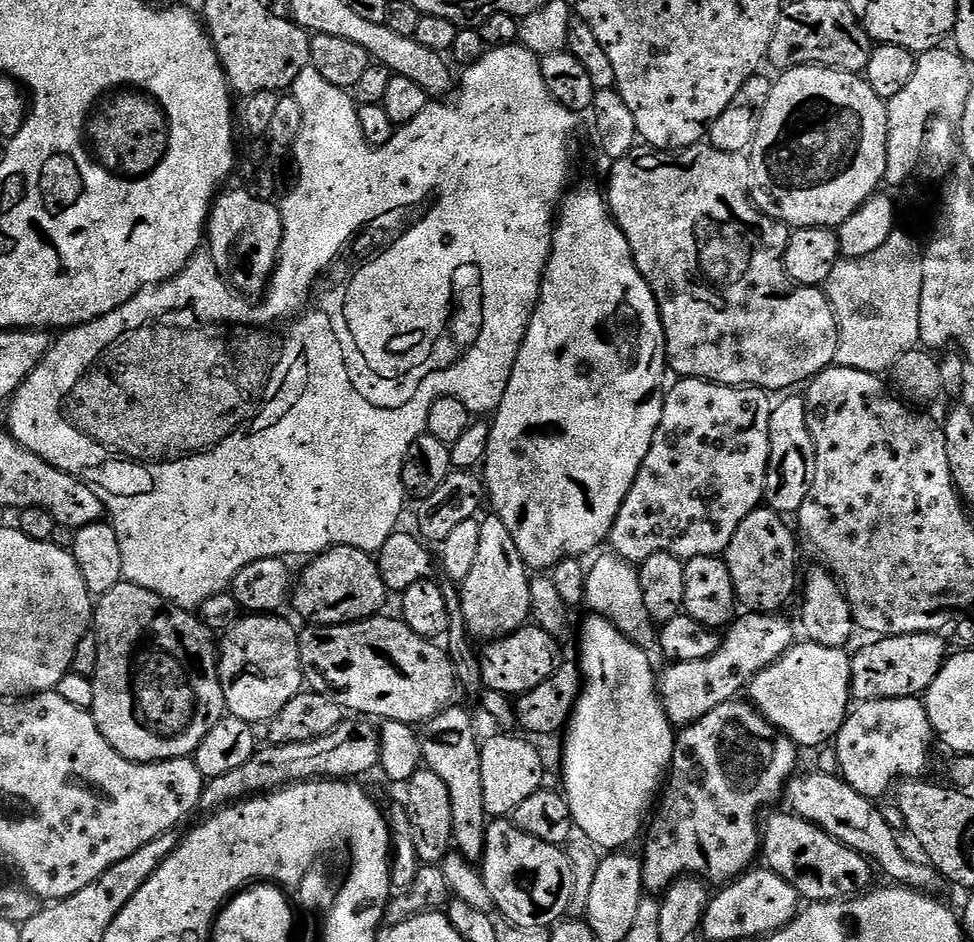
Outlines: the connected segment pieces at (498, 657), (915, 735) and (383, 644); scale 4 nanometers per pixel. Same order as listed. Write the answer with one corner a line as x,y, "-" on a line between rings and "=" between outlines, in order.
525,626
509,636
501,636
499,640
487,641
478,652
485,689
498,691
509,698
519,698
534,690
534,686
542,686
542,682
557,670
556,644
557,637
537,626
=
890,698
889,700
865,700
857,703
848,713
840,733
836,735
836,764
839,775
860,795
879,798
884,791
891,789
894,782
901,778
920,778
928,768
928,751
934,744
932,723
928,711
924,709
923,699
=
377,614
367,620
355,620
353,624
309,625
305,629
299,633
299,638
300,661
307,687
330,698
349,713
380,722
393,720
420,726
420,723
431,722
453,703
452,695
458,692
458,685
447,651
439,643
414,634
403,620
391,620
388,614

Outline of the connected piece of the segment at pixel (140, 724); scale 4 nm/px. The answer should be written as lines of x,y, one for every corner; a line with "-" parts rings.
121,582
118,586
114,586
114,590
110,590
95,601
94,631
98,638
98,666
96,673
92,675
94,706
90,711
102,738
106,738
106,742
110,742
110,746
114,750
118,750
118,754
122,754
122,758
133,760
135,764
153,764
159,760
183,760
196,753
202,738
206,738
206,734
210,734
210,730
214,730
214,726
218,726
218,722
226,714
224,691
220,681
218,640
212,637
215,636
213,629
209,628
199,615
193,614
189,609
180,608
169,600
162,599
150,589
137,584

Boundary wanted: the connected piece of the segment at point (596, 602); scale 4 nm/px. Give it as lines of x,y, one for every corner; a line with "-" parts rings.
615,554
607,555
597,555
596,565
587,569
583,603
592,607
590,609
595,615
604,616
615,623
621,633
637,646
645,650
651,649
651,644
653,647
658,640
658,625
646,611
646,602
642,602
639,571
622,557

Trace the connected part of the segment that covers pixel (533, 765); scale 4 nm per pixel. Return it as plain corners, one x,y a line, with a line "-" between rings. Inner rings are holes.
500,734
486,739
480,746
482,758
482,802
486,802
489,817
508,818
530,798
530,794
541,791
540,784
546,779
546,773
538,758
538,753
528,738
523,735

